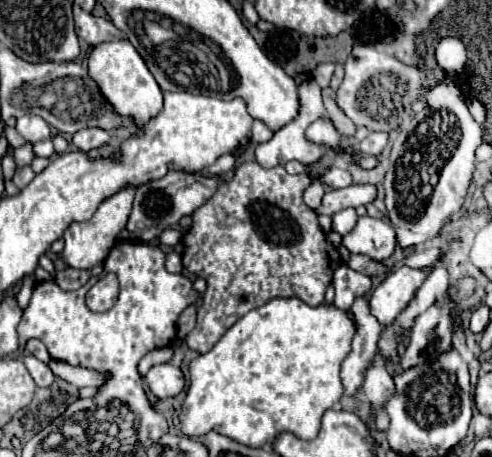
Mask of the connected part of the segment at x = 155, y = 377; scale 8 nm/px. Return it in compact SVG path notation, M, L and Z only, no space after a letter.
M162 363L162 365L154 365L148 373L146 373L146 383L148 389L164 399L164 397L174 397L184 389L184 375L178 367L170 365L170 363Z

